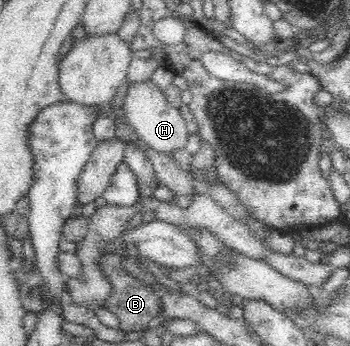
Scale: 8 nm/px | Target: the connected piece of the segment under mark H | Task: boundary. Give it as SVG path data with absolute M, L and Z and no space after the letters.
M151 80L143 82L130 82L127 96L125 96L125 121L135 129L136 135L151 150L166 154L173 159L175 150L183 150L189 140L189 129L187 123L178 109L169 104L164 92L157 88Z

